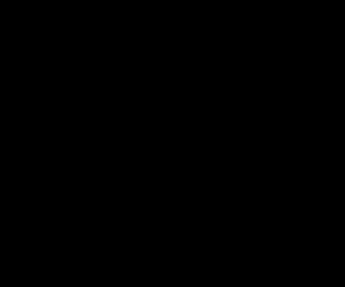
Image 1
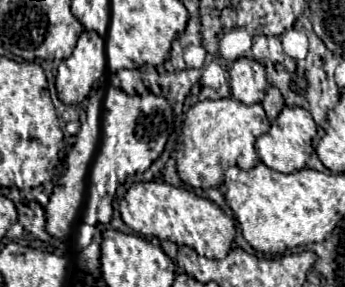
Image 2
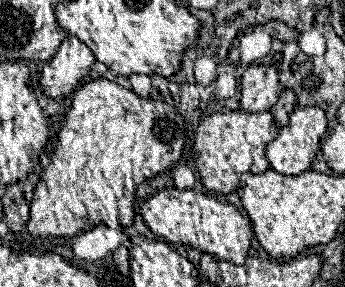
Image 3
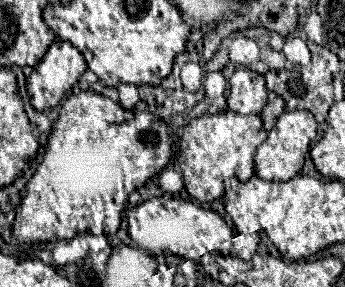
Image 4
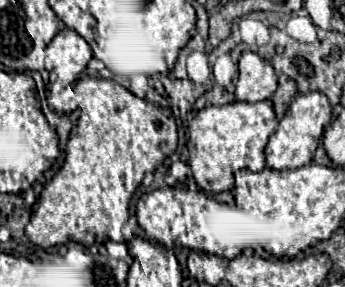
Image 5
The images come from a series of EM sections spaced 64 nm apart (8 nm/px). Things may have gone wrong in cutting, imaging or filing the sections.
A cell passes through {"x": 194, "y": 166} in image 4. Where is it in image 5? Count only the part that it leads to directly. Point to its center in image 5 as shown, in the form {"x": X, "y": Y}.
{"x": 223, "y": 136}

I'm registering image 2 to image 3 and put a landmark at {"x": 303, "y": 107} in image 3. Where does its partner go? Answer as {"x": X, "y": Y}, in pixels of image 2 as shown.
{"x": 291, "y": 110}

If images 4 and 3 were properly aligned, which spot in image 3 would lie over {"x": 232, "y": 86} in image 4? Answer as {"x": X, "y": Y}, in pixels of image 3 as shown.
{"x": 245, "y": 86}

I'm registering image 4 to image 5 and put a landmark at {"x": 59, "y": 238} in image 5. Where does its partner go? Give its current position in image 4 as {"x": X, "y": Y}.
{"x": 43, "y": 235}

